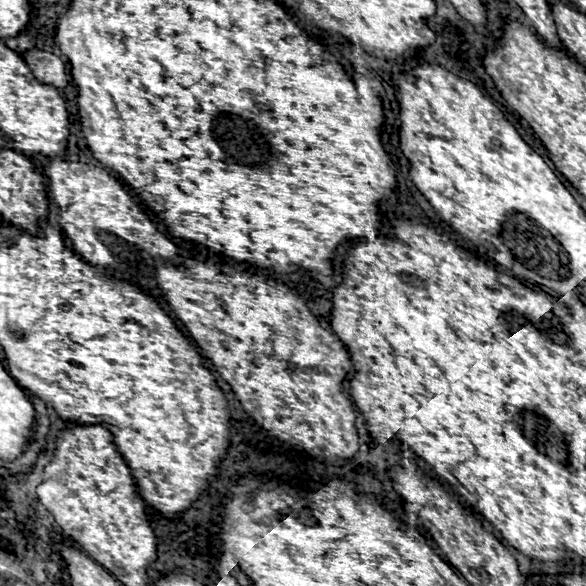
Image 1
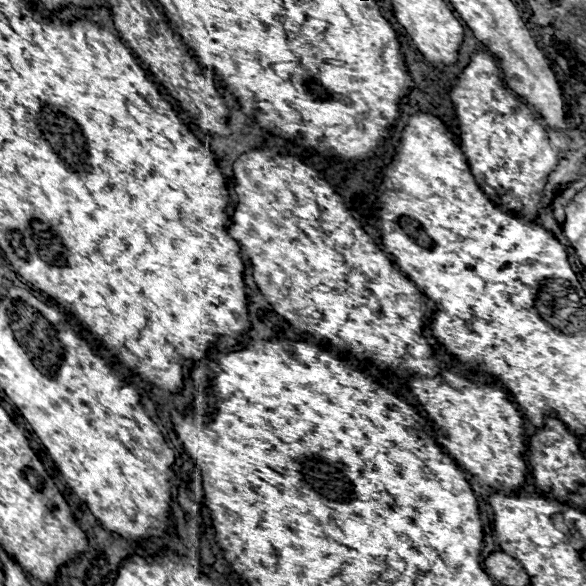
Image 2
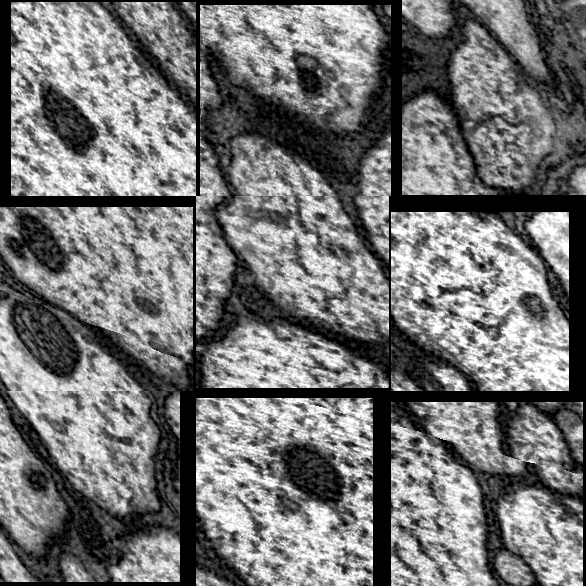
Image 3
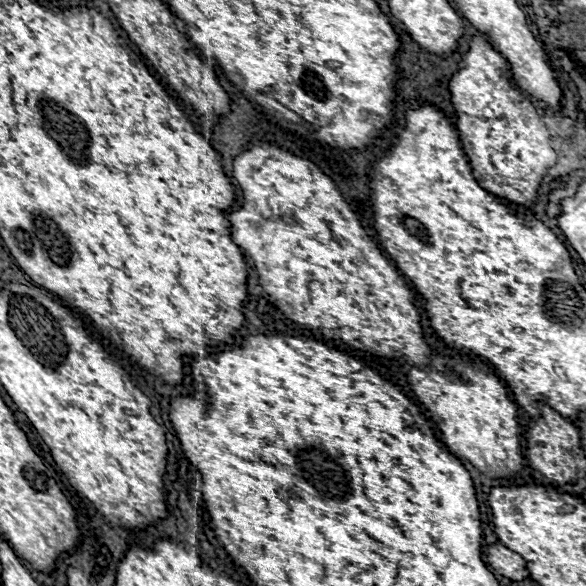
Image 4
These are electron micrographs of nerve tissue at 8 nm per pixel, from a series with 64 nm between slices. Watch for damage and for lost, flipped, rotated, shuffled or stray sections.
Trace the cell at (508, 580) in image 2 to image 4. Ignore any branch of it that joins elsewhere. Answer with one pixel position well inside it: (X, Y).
(503, 561)

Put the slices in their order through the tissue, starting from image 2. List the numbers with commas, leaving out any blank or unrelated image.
2, 4, 3, 1

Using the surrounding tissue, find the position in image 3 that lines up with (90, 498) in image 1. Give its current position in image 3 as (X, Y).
(507, 113)

